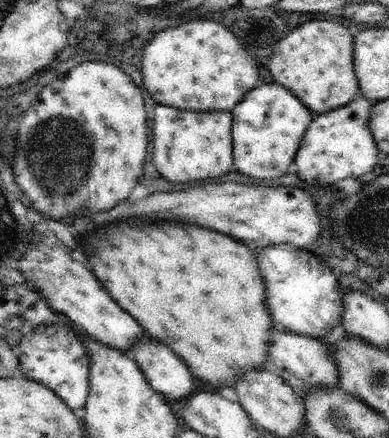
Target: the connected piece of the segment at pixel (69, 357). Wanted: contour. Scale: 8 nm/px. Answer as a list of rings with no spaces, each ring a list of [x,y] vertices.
[[[65,317],[60,322],[40,324],[31,332],[25,333],[17,347],[19,353],[19,373],[28,379],[43,383],[66,405],[74,411],[78,407],[84,407],[90,389],[91,357],[87,345],[81,338],[82,329]]]

